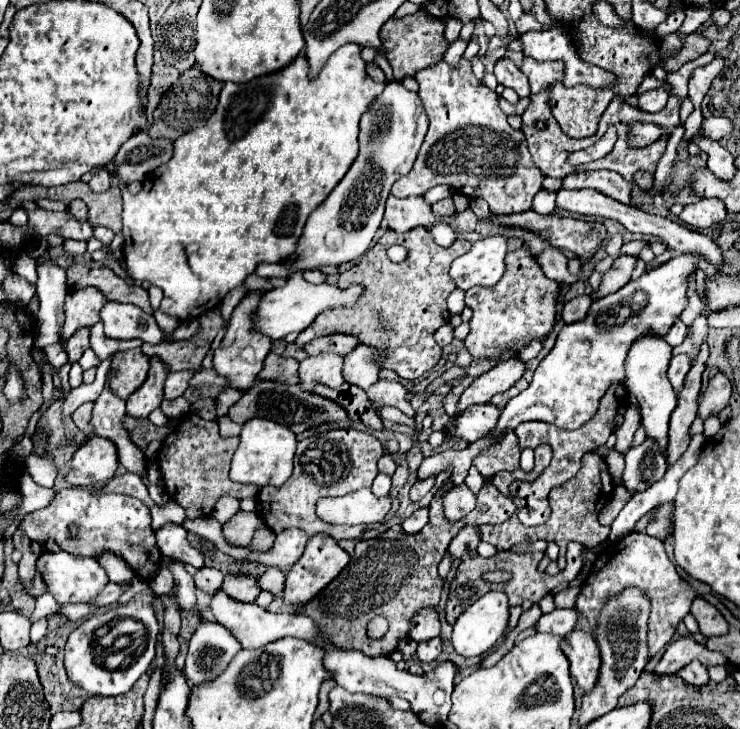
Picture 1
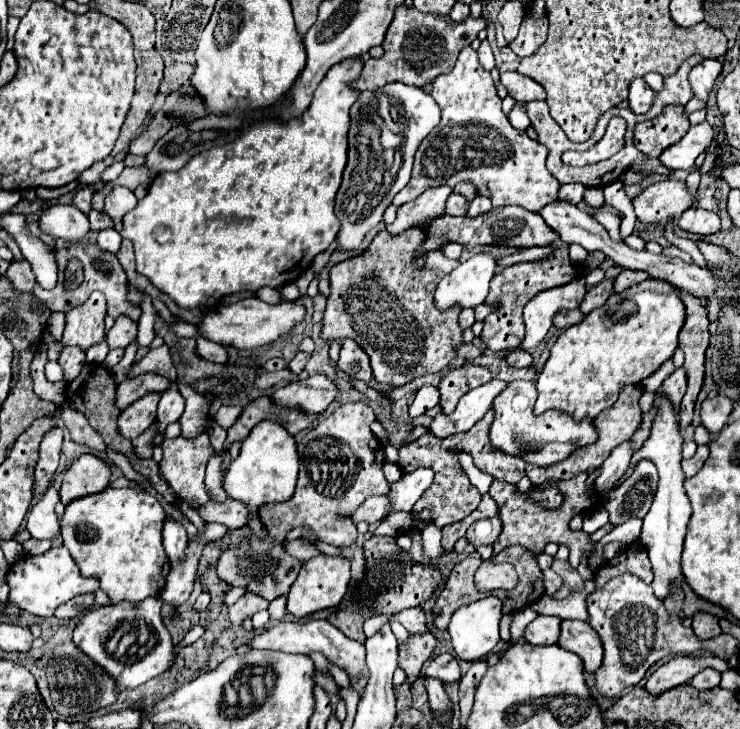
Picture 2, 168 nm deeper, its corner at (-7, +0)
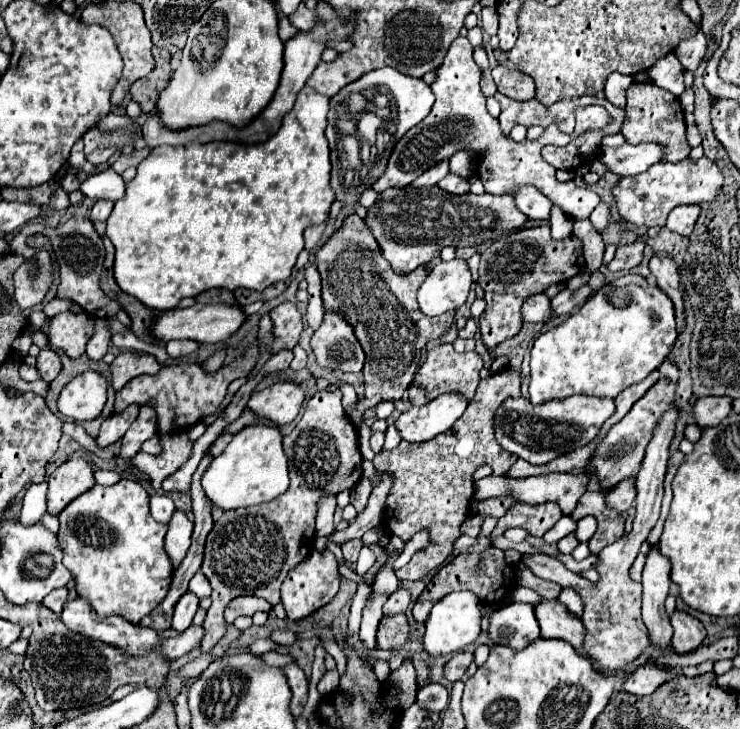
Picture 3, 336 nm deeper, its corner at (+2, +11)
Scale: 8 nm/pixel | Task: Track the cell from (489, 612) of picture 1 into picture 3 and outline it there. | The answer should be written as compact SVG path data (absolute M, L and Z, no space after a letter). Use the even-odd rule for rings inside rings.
M472 591L450 593L448 597L440 599L430 611L430 617L426 621L426 633L424 633L424 649L430 655L462 651L466 645L478 639L480 621L482 621L482 603Z

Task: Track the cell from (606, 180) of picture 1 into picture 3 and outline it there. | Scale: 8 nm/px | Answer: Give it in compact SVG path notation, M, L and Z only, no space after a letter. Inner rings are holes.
M686 157L680 163L656 163L636 177L620 179L620 183L614 187L614 197L624 221L644 227L662 227L666 223L668 213L676 205L712 201L722 183L724 177L710 159L702 157L698 161L692 161Z

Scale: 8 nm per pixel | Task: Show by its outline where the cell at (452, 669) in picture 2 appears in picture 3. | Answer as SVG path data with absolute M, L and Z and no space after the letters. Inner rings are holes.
M462 651L462 653L456 653L446 665L444 665L444 677L448 679L448 681L458 681L464 673L466 673L466 669L468 669L468 665L470 665L470 661L474 659L474 655L470 653L470 651Z

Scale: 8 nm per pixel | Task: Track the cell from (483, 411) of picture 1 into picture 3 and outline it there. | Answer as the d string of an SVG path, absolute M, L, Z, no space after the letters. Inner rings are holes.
M572 395L566 399L554 399L552 407L534 407L528 399L508 397L494 415L496 441L508 453L530 461L532 465L544 465L558 455L584 447L598 435L602 423L614 413L614 401L608 397L584 397Z

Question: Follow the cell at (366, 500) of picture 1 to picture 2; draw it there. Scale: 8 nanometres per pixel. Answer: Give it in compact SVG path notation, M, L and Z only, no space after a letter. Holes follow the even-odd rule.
M371 496L357 508L357 512L351 516L351 520L353 522L365 520L367 524L375 524L375 522L383 520L387 512L389 512L389 496Z

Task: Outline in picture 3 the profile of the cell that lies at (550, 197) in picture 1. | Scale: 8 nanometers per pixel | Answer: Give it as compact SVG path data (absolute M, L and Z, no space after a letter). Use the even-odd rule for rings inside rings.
M524 187L520 193L514 195L516 199L516 207L528 215L528 219L536 219L536 221L542 221L542 219L548 219L550 217L550 211L552 211L552 201L548 197L544 197L538 189L532 189L532 187Z

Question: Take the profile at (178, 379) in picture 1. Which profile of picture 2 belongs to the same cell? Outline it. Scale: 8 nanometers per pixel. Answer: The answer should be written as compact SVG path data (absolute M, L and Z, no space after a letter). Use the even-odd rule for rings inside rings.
M173 382L171 388L165 390L165 394L163 394L161 400L159 400L159 408L157 408L157 416L155 416L155 422L157 422L157 436L155 436L153 442L151 442L153 448L163 442L163 434L165 434L167 424L177 422L177 420L181 418L183 410L185 410L185 400L183 400L183 396L179 394L177 384Z

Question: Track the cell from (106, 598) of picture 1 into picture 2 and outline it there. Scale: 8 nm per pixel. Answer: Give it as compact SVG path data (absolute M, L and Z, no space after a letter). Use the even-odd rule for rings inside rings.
M93 594L77 596L77 598L73 598L71 602L61 604L61 606L57 608L57 612L55 612L55 618L59 618L59 620L73 620L73 618L81 616L87 608L91 608L93 602L95 602L95 600L93 600Z

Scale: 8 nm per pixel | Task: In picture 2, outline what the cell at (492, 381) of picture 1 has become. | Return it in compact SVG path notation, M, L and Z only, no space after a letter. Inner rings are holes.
M493 378L491 382L467 392L451 414L437 414L427 430L437 438L447 438L451 434L469 432L473 424L485 416L485 412L493 404L493 398L503 388L505 388L505 382Z

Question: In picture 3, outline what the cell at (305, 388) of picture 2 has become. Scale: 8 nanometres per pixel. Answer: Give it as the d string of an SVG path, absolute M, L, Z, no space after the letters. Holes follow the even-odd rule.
M278 381L266 387L264 391L254 391L248 401L248 409L256 411L256 415L276 425L284 425L296 419L302 403L304 403L302 385L294 381Z

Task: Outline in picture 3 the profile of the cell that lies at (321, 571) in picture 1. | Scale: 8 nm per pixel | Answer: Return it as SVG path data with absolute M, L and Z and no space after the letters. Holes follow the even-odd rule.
M310 551L310 555L300 561L292 571L288 571L288 579L282 583L282 605L286 609L288 619L298 621L318 607L326 605L340 587L340 571L338 571L338 561L332 551Z

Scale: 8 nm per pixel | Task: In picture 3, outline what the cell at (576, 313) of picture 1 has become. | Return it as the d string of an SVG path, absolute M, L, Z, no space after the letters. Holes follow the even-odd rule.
M542 293L528 297L528 301L524 303L522 309L522 317L528 323L544 323L548 321L548 317L552 317L552 307L550 307L550 299Z

